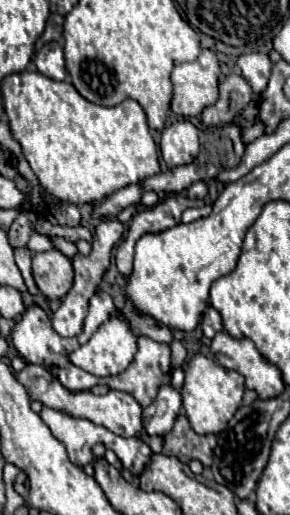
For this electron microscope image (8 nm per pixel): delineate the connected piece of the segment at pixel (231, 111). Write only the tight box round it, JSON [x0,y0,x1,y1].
[202,74,252,126]

